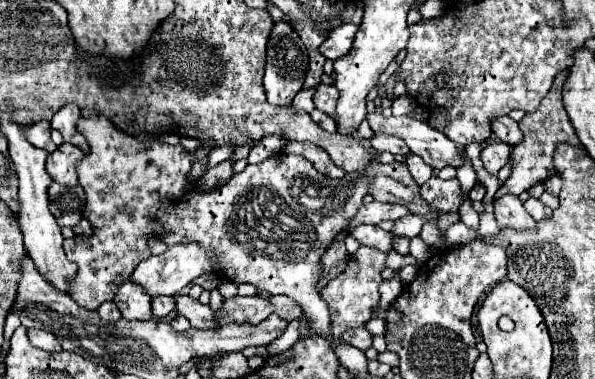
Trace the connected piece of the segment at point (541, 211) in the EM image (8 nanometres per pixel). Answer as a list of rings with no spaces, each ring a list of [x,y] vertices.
[[[529,198],[523,206],[525,206],[525,210],[527,210],[537,222],[547,220],[547,218],[551,216],[551,210],[549,210],[541,200],[537,200],[537,198]]]

